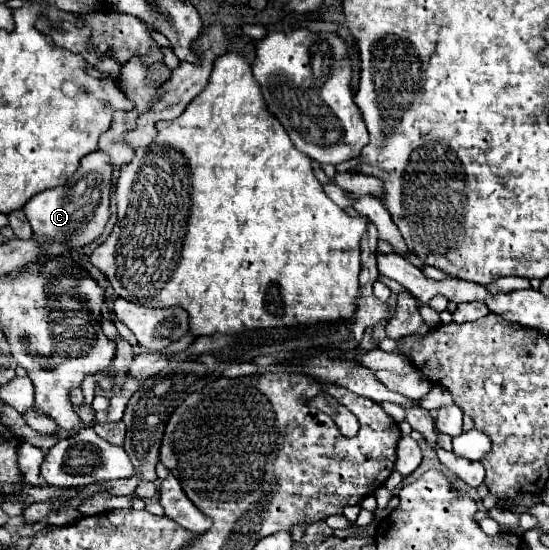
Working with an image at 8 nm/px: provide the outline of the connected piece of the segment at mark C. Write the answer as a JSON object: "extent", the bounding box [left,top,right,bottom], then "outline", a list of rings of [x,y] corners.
{"extent":[23,151,111,259],"outline":[[[93,151],[85,159],[81,159],[81,169],[63,185],[55,189],[47,189],[31,197],[23,213],[31,223],[35,235],[39,239],[55,239],[59,243],[49,245],[49,255],[45,259],[63,253],[65,249],[79,249],[83,245],[93,243],[105,229],[109,219],[109,191],[111,191],[111,173],[109,157],[103,151]]]}

